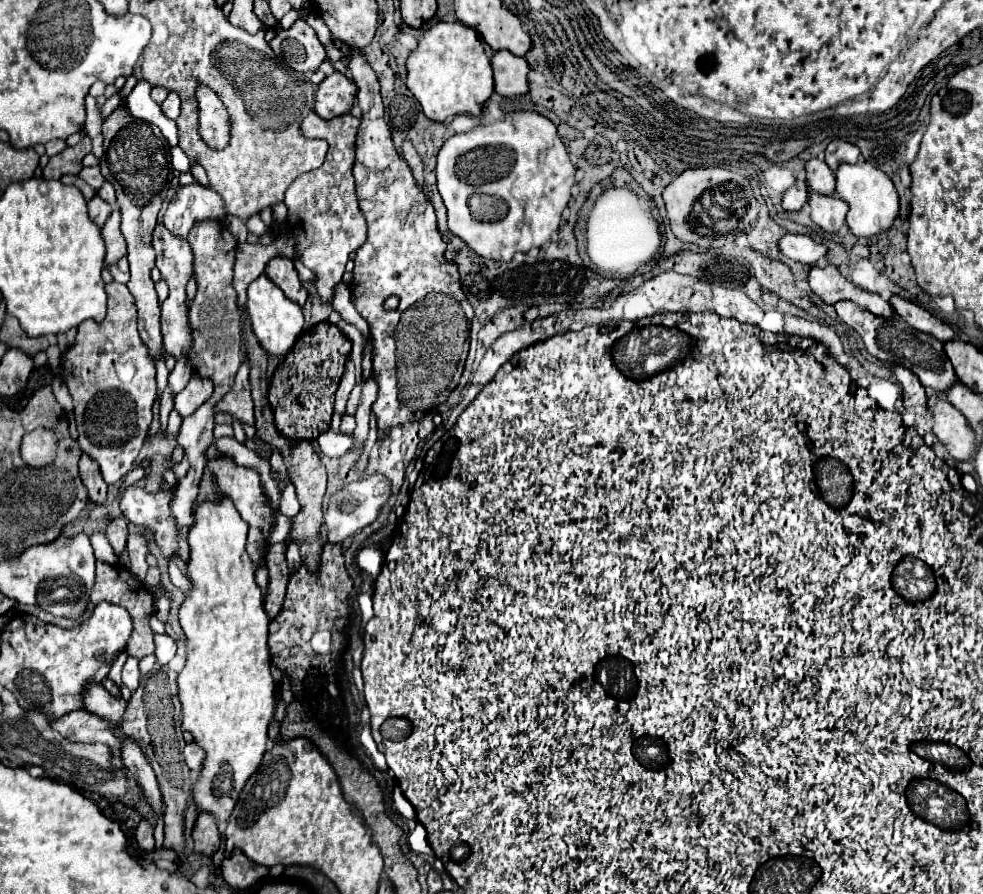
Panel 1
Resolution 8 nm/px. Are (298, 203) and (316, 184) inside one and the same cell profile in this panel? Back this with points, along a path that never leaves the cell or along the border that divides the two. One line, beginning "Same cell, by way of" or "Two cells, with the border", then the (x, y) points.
Same cell, by way of (306, 194)

